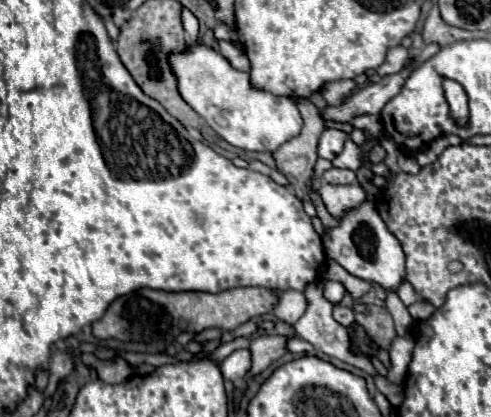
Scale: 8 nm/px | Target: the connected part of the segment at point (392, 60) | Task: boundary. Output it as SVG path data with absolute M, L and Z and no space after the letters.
M398 45L398 47L392 47L390 51L388 51L388 57L386 57L386 61L376 69L376 73L380 75L380 77L386 77L386 75L392 75L392 73L398 73L402 67L404 67L404 63L408 61L408 49L406 47L402 47L402 45Z

